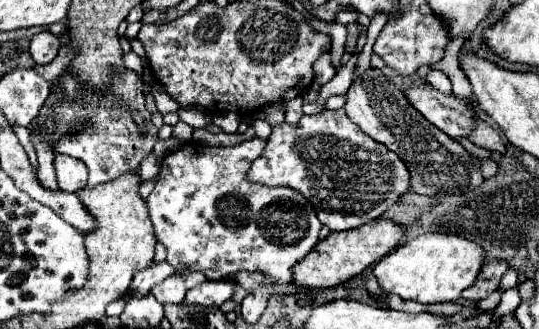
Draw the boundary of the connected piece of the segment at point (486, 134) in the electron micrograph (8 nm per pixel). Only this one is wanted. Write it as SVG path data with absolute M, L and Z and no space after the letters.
M481 119L476 121L476 126L469 140L477 146L499 152L501 155L506 153L506 145L502 140L499 130L494 129Z

